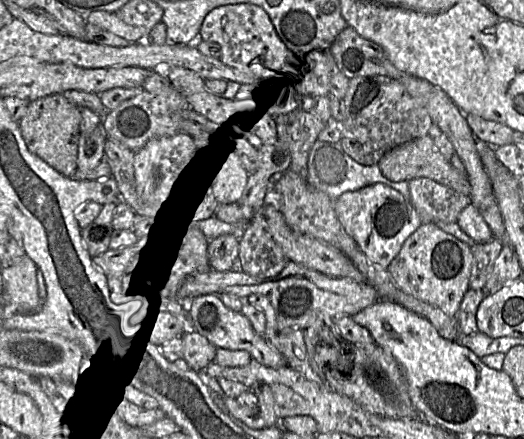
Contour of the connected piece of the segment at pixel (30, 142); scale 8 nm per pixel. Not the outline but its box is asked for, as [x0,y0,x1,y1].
[18,93,81,178]

